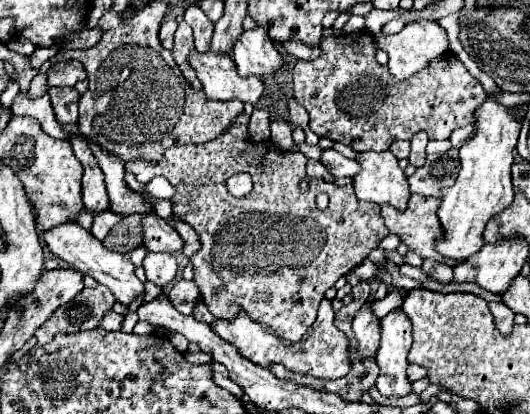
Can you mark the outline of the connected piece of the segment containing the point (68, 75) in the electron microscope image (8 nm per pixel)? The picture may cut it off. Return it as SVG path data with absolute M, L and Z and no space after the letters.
M68 60L54 64L46 76L48 86L74 86L78 80L86 78L86 70L78 60Z

